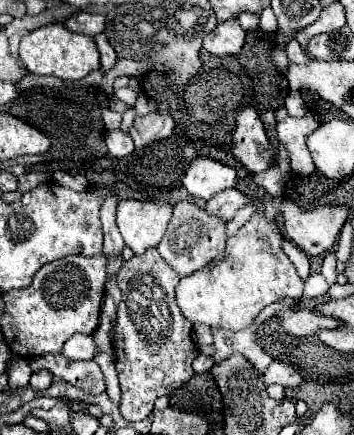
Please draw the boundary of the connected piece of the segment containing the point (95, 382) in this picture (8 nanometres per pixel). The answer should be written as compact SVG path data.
M43 355L35 357L31 363L33 371L47 369L55 377L65 379L73 387L85 391L87 395L101 395L105 391L105 377L95 361L91 363L67 363L63 355Z

